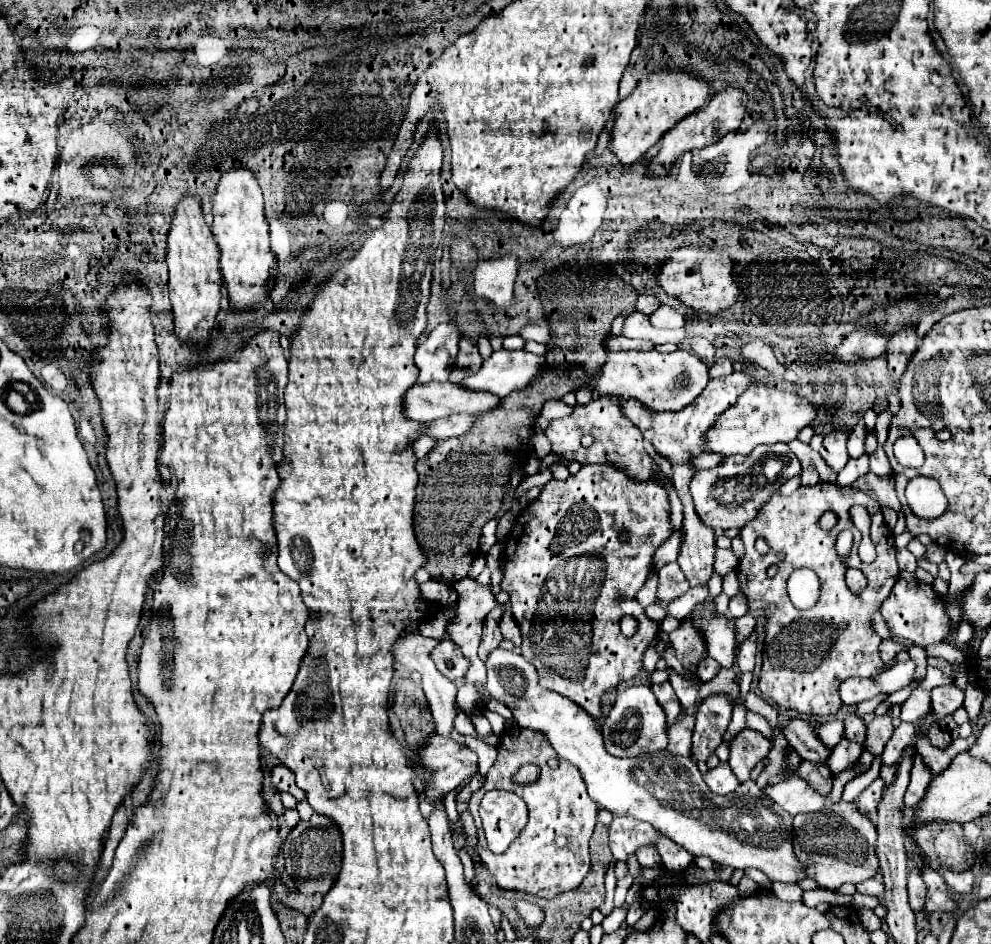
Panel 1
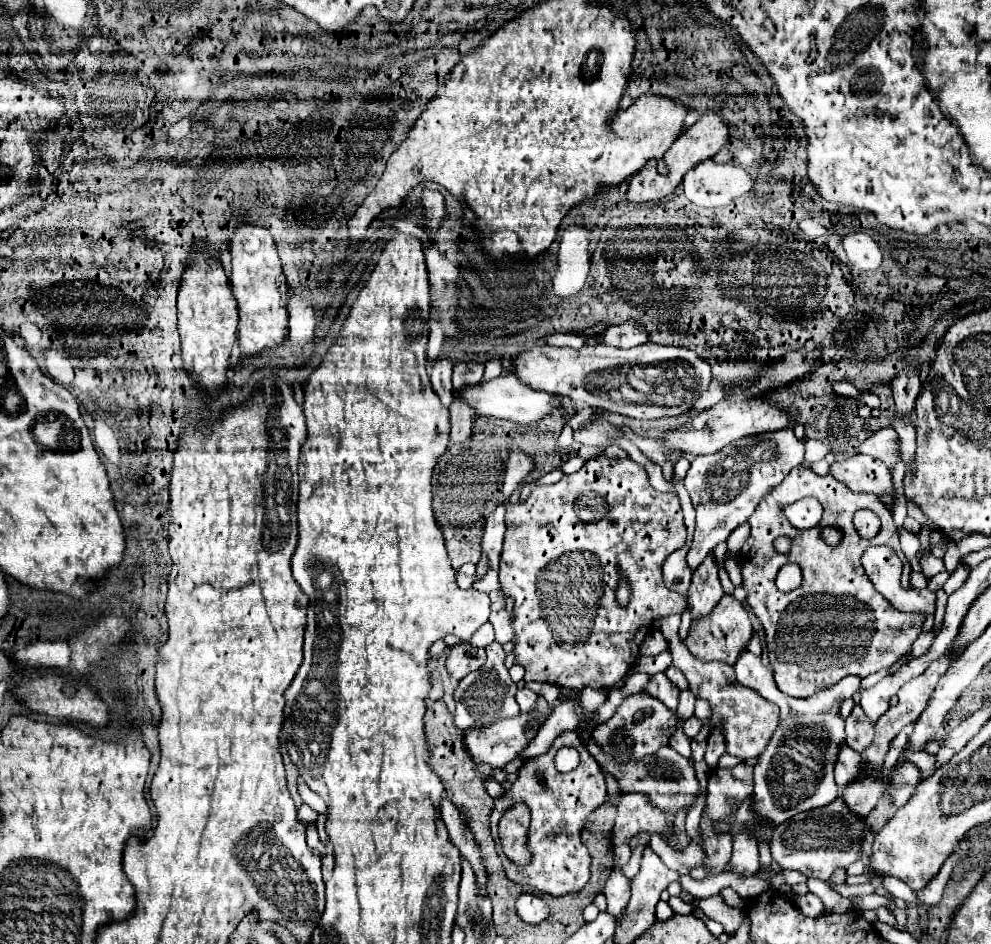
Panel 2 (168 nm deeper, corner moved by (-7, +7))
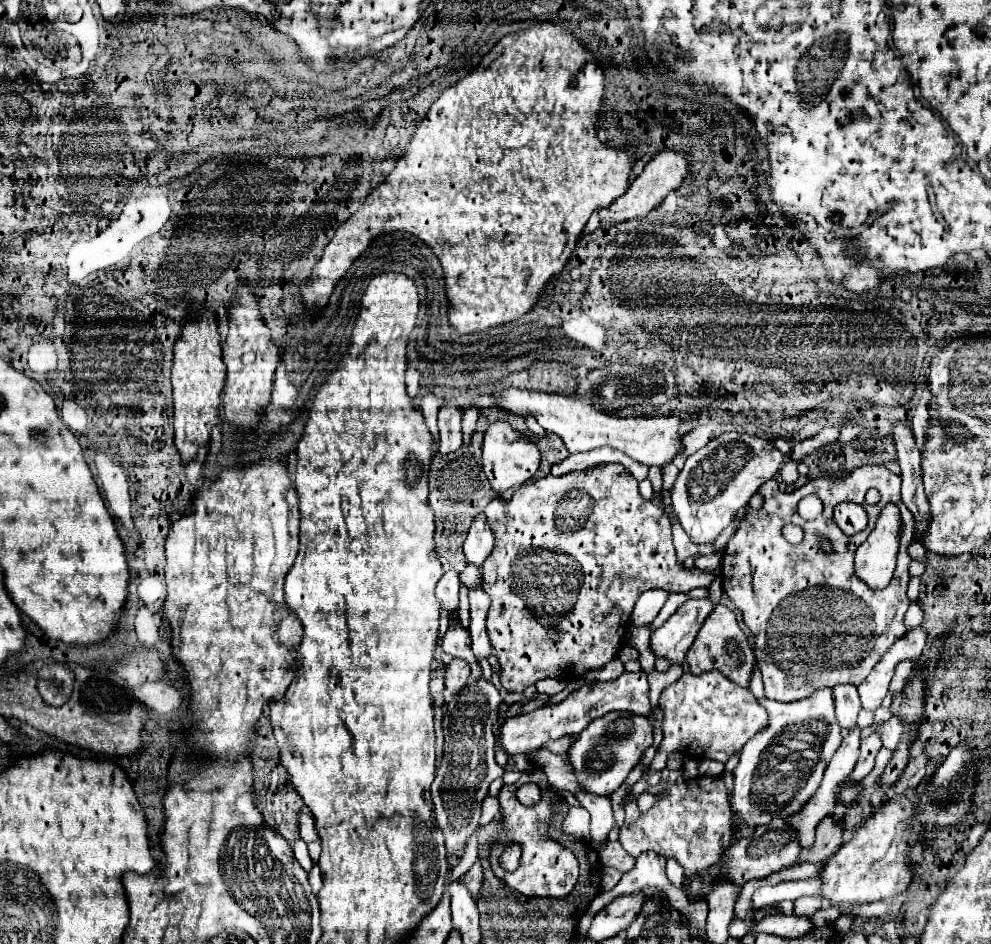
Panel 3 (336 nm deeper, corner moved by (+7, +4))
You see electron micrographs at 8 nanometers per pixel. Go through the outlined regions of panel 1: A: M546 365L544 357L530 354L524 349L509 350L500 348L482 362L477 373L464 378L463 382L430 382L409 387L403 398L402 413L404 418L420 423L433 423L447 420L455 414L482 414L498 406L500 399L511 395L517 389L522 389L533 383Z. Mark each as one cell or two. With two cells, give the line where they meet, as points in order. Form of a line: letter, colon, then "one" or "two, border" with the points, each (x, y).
A: two, border (459, 384), (472, 391), (494, 393), (499, 399)

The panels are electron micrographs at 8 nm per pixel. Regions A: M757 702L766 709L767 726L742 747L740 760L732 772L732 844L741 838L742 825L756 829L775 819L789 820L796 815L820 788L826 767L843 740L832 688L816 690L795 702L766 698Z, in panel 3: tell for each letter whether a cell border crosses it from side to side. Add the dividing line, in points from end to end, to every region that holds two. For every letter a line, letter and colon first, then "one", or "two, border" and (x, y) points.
A: one

